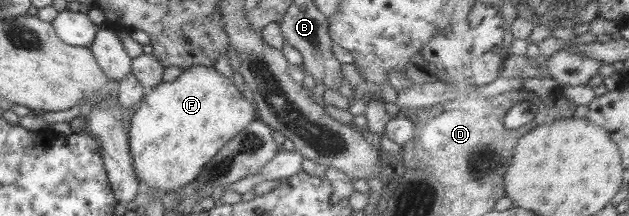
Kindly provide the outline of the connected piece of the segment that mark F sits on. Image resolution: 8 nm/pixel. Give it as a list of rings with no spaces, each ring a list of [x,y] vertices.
[[[190,66],[187,71],[181,72],[179,76],[172,82],[162,82],[157,84],[152,90],[146,91],[145,96],[141,98],[138,107],[136,108],[135,114],[131,116],[131,120],[129,121],[129,126],[127,127],[128,134],[128,146],[129,146],[129,155],[131,156],[131,164],[133,167],[133,174],[138,182],[143,182],[145,186],[147,186],[148,190],[157,190],[159,193],[169,193],[171,190],[175,190],[176,188],[187,189],[188,184],[191,182],[197,183],[197,178],[199,176],[200,170],[205,166],[219,150],[237,132],[243,130],[249,122],[256,120],[256,110],[252,103],[247,102],[243,98],[243,93],[239,92],[237,88],[234,86],[231,80],[223,77],[221,74],[218,74],[213,67],[206,66]]]

